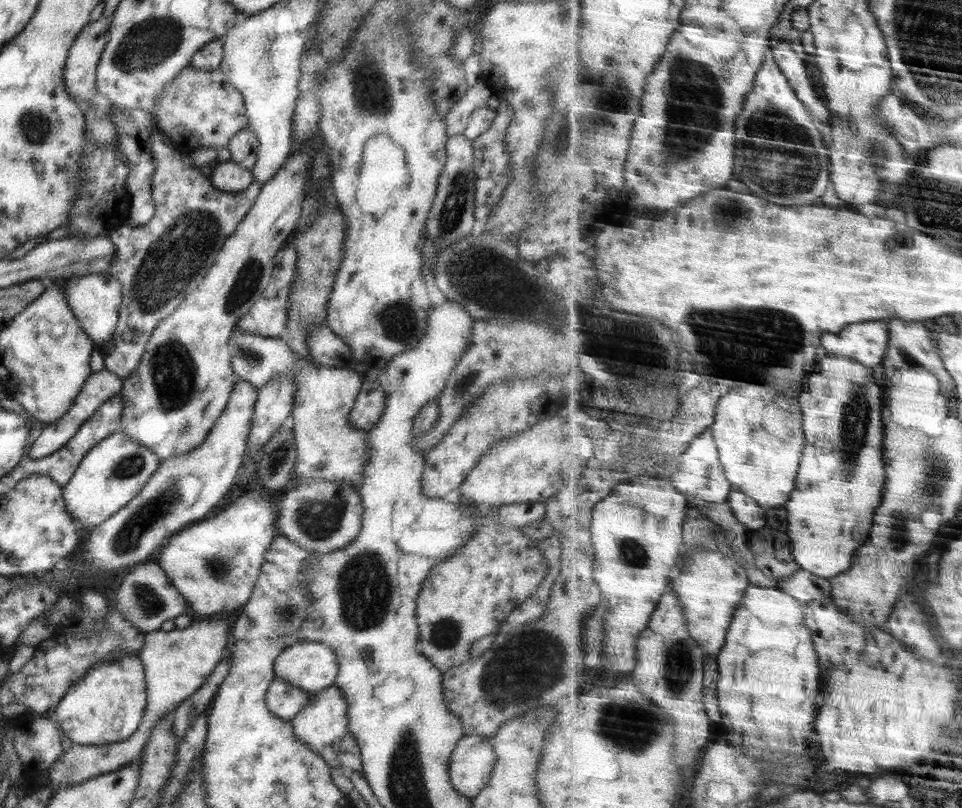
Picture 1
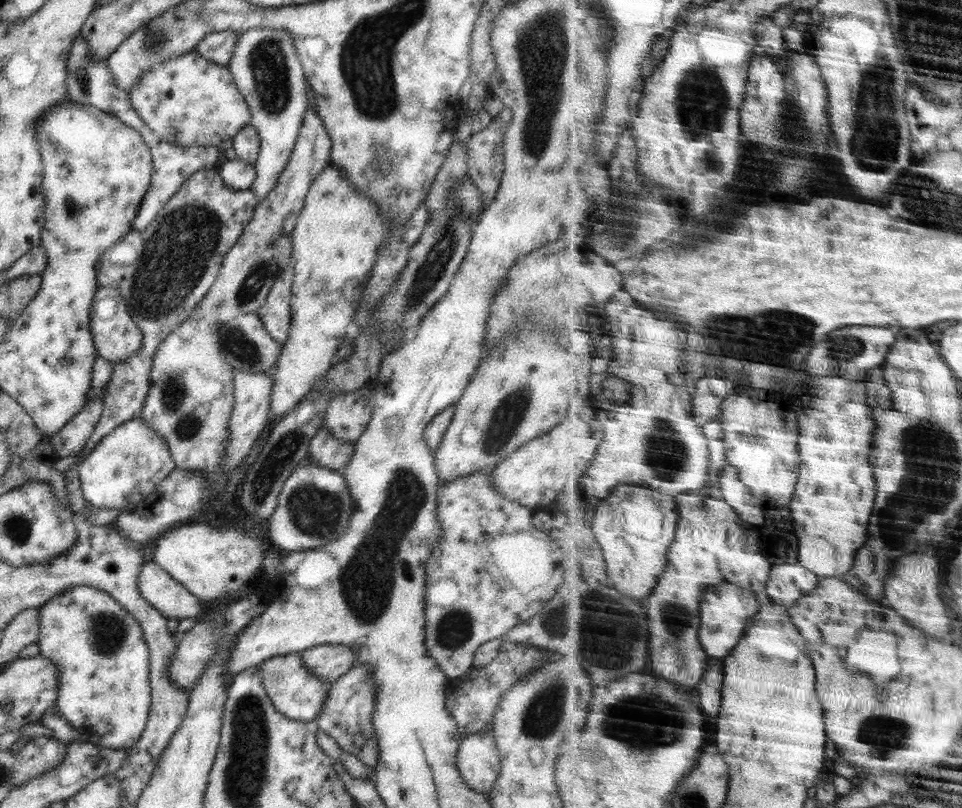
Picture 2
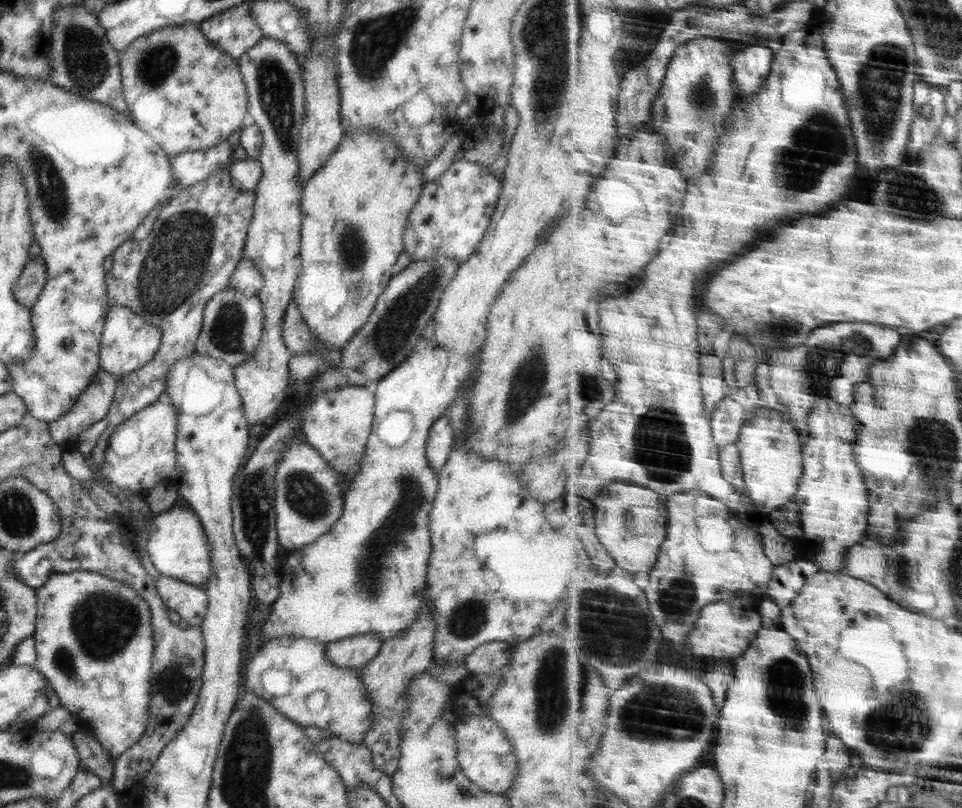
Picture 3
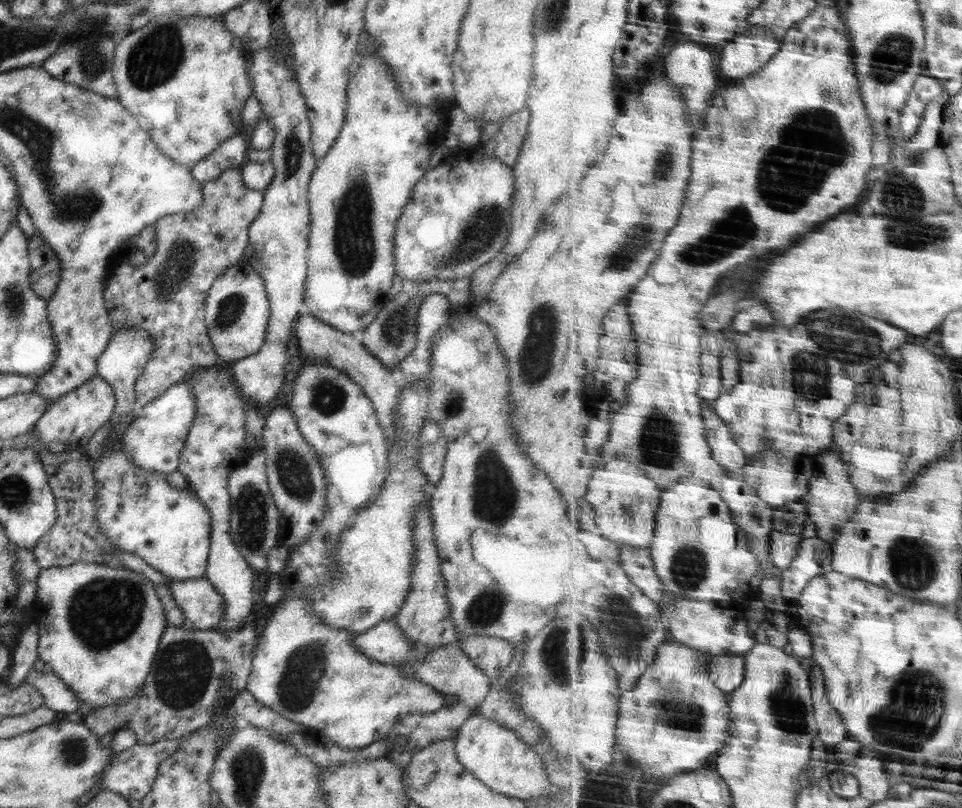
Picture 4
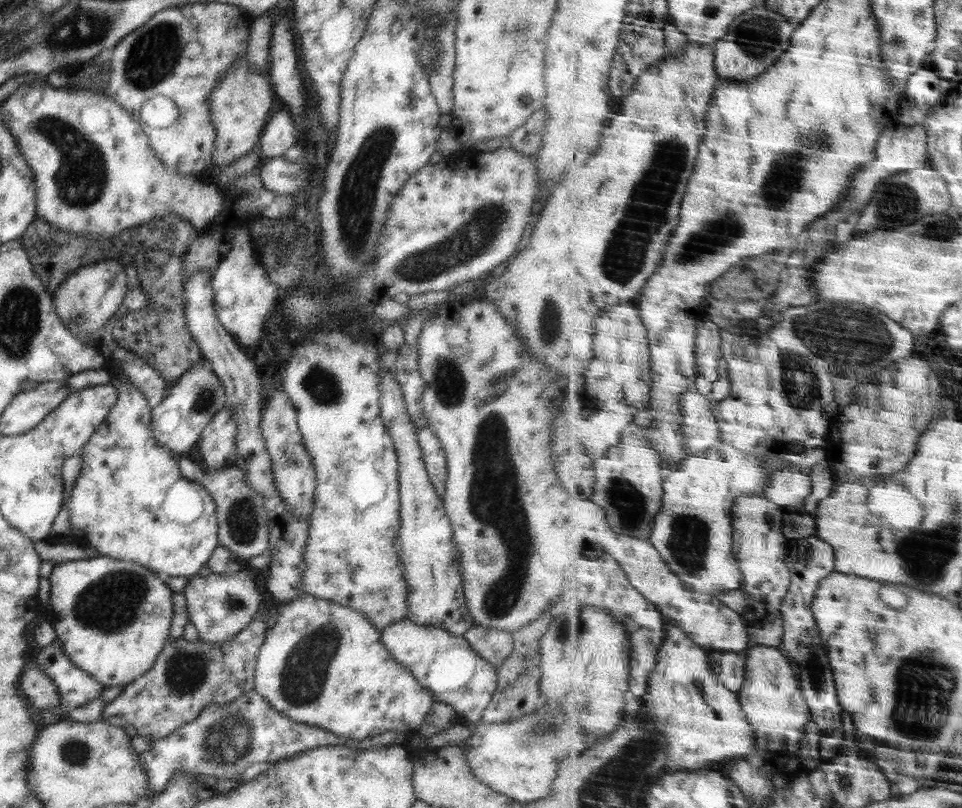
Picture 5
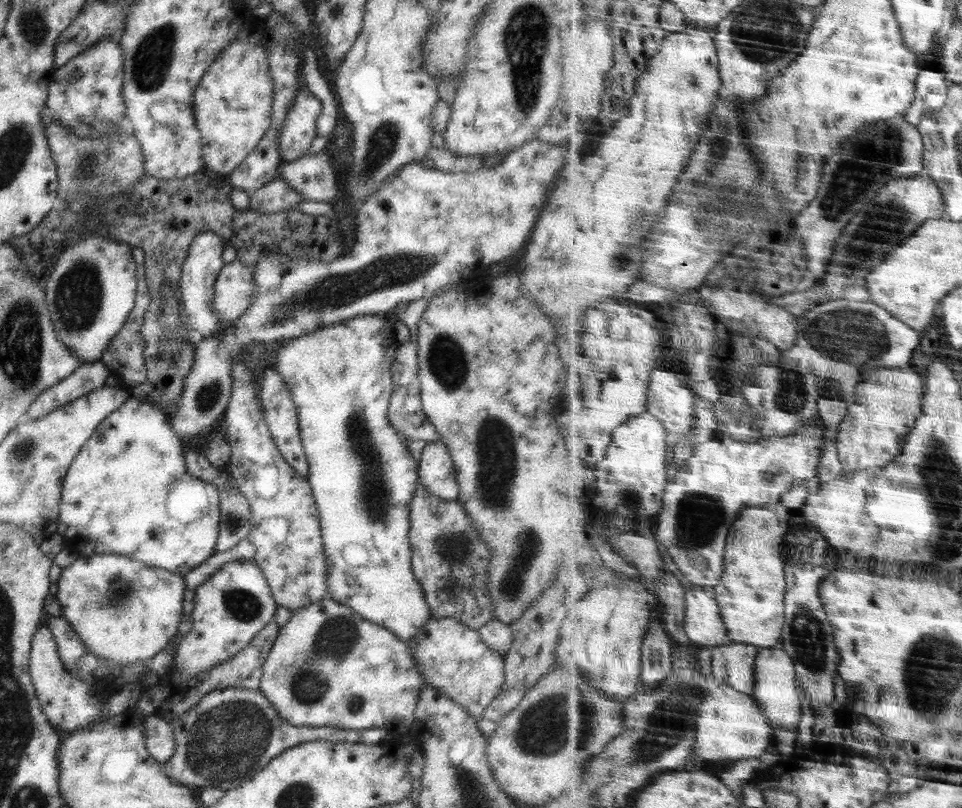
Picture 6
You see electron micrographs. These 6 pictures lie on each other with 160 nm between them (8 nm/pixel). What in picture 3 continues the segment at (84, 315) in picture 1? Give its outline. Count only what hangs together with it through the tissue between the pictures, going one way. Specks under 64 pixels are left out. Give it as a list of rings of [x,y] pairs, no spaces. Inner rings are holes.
[[[122,306],[110,307],[106,312],[104,330],[100,339],[100,369],[116,376],[117,379],[132,374],[153,359],[160,348],[161,338],[161,330],[148,324],[142,317],[134,314],[134,311]]]

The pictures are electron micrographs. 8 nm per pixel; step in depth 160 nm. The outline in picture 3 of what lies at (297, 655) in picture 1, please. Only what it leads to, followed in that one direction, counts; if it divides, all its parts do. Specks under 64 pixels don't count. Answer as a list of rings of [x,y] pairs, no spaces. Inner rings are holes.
[[[375,634],[356,635],[325,644],[325,656],[340,668],[361,668],[378,654],[381,636]]]

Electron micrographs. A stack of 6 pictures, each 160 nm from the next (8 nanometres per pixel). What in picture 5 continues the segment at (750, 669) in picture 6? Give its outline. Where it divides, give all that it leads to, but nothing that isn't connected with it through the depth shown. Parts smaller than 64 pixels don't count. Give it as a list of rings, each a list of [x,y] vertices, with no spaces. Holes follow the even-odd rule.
[[[751,639],[749,648],[742,651],[713,651],[711,655],[711,665],[717,676],[717,672],[722,674],[718,679],[736,693],[740,693],[747,679],[747,660],[749,650],[757,646],[755,640]]]

